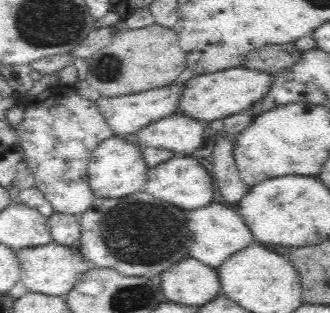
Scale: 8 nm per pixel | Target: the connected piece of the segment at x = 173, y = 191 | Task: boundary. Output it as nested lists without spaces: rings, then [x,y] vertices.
[[[174,157],[174,159],[159,163],[156,167],[148,168],[146,179],[142,191],[149,193],[156,199],[168,201],[168,203],[178,205],[182,209],[188,209],[188,211],[210,205],[212,197],[214,197],[212,193],[216,191],[213,187],[213,178],[209,167],[208,169],[202,167],[192,157]]]

